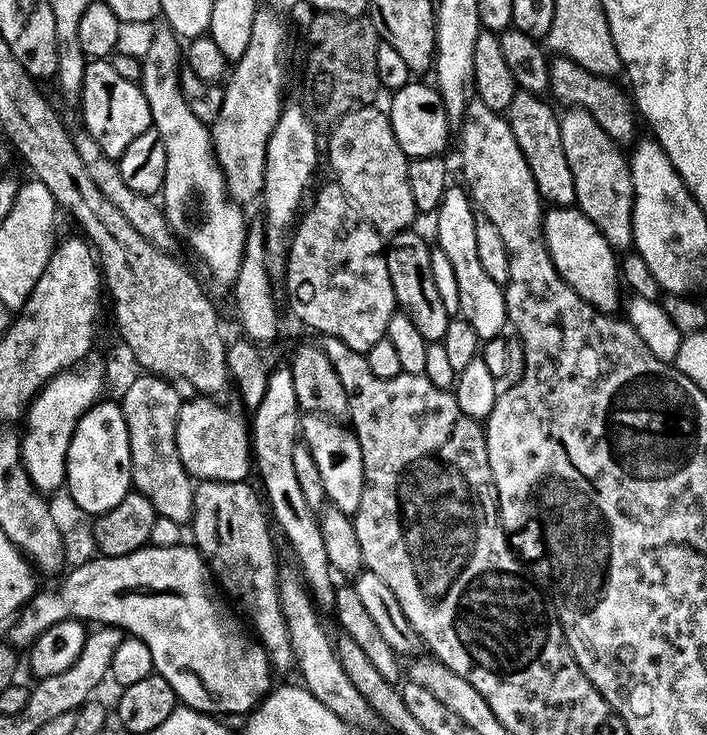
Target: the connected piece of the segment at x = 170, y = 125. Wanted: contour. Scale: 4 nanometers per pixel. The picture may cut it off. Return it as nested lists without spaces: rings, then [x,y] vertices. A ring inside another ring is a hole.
[[[163,30],[152,41],[148,44],[148,49],[145,50],[144,56],[142,55],[142,63],[140,65],[140,78],[139,85],[141,90],[146,94],[146,102],[150,106],[150,114],[152,115],[152,128],[155,132],[162,138],[162,146],[166,150],[166,178],[164,179],[164,187],[162,189],[162,209],[165,214],[165,218],[169,222],[169,226],[172,228],[172,232],[179,240],[179,243],[183,245],[184,248],[188,247],[202,263],[208,267],[208,272],[217,280],[220,284],[225,284],[225,286],[231,286],[236,283],[236,275],[238,270],[242,266],[242,258],[244,256],[244,243],[247,240],[247,227],[246,219],[244,220],[244,212],[239,203],[233,200],[231,196],[228,195],[228,187],[224,181],[224,175],[220,169],[220,165],[216,163],[215,155],[212,151],[212,133],[210,131],[209,125],[198,122],[198,117],[190,111],[190,106],[186,106],[186,98],[182,94],[182,86],[180,85],[180,74],[182,71],[182,44],[178,39],[175,32],[171,30]]]

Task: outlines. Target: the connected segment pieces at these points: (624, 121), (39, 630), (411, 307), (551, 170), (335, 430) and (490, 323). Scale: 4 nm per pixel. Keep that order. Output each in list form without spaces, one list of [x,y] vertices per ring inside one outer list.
[[[556,56],[549,63],[548,69],[550,70],[548,92],[557,105],[564,104],[563,106],[567,106],[569,109],[581,108],[588,111],[590,117],[602,126],[617,146],[631,145],[637,139],[636,120],[638,124],[638,113],[634,107],[634,101],[625,89],[623,92],[615,84],[617,82],[615,79],[594,74],[590,70],[578,66],[578,62],[565,56]]]
[[[168,544],[165,548],[145,546],[125,556],[97,555],[96,560],[88,560],[85,564],[78,565],[57,588],[48,588],[45,592],[44,589],[37,591],[36,595],[25,603],[15,619],[7,625],[7,643],[16,650],[27,650],[43,632],[54,626],[54,622],[63,620],[93,620],[91,623],[96,626],[115,626],[121,632],[136,636],[146,642],[146,646],[150,646],[155,675],[166,678],[166,682],[174,686],[176,699],[183,707],[209,714],[251,713],[273,687],[272,662],[268,658],[267,650],[259,644],[255,635],[246,631],[233,605],[223,595],[218,594],[204,557],[195,547],[185,544]]]
[[[416,230],[400,232],[391,237],[386,248],[388,269],[390,270],[390,286],[394,286],[394,298],[399,311],[414,322],[416,329],[422,333],[422,338],[429,342],[443,341],[446,334],[450,314],[446,305],[438,295],[438,285],[434,283],[434,270],[430,267],[432,248]]]
[[[516,91],[514,102],[510,102],[508,107],[506,119],[526,158],[526,166],[530,166],[530,174],[534,174],[541,201],[548,206],[572,206],[576,204],[574,177],[562,148],[560,116],[555,112],[557,109],[544,99],[543,95],[535,92]]]
[[[305,412],[300,417],[300,436],[318,466],[322,486],[326,486],[328,504],[353,517],[358,510],[358,502],[362,502],[362,446],[358,446],[358,438],[351,427],[344,425],[343,428],[340,424],[343,423],[339,419],[325,416],[323,412]]]
[[[449,186],[442,198],[436,218],[435,243],[442,250],[442,254],[450,258],[450,267],[454,269],[454,278],[458,282],[459,319],[470,322],[474,334],[478,334],[481,342],[495,340],[508,324],[508,311],[502,285],[493,282],[486,275],[486,270],[478,259],[478,238],[474,235],[477,213],[467,191],[463,187]]]

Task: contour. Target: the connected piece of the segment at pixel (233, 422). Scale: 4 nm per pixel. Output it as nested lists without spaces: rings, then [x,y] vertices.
[[[197,395],[195,398],[190,400],[185,400],[180,405],[180,413],[178,414],[178,422],[176,423],[176,441],[178,442],[178,458],[182,458],[182,466],[188,472],[188,475],[195,478],[197,481],[201,480],[221,480],[222,482],[238,482],[239,480],[247,481],[249,479],[250,473],[254,468],[254,457],[252,455],[252,446],[250,443],[250,428],[240,416],[235,416],[228,408],[223,408],[223,403],[217,402],[215,399],[209,398],[207,396]]]

